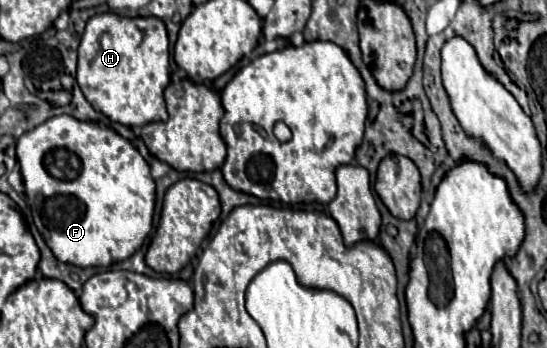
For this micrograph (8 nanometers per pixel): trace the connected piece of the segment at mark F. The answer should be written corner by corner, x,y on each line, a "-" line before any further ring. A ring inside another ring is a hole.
59,115
59,117
51,117
45,123
41,123
39,127
23,133
17,139
17,159
19,159
19,167
21,167
21,175
23,175
23,183
25,183
25,195
27,195
27,203
33,211
33,221
35,227
39,229
39,233
43,235
45,243
51,247
53,255
63,261
63,263
71,263
77,267
107,267
113,261
123,261
127,257
131,257
145,241
145,237
151,231
151,223
153,223
153,207
155,207
155,181
149,173
149,165
147,161
139,155
139,151
125,139
121,137
117,131
91,123
91,121
79,121
71,115

